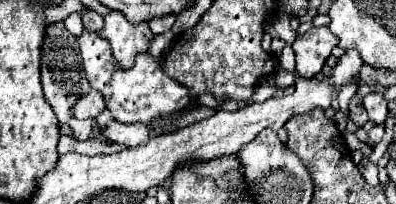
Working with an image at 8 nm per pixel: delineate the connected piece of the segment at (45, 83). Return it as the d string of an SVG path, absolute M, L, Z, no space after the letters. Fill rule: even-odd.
M64 21L58 23L50 23L46 27L44 33L44 43L42 43L42 55L40 55L40 71L42 71L42 87L44 87L44 97L50 103L50 107L54 109L60 127L62 127L62 135L70 135L70 127L68 121L72 117L72 109L76 105L76 101L86 95L86 91L90 91L90 83L86 79L84 73L84 65L82 65L82 57L80 57L80 47L78 47L78 39L64 27Z

